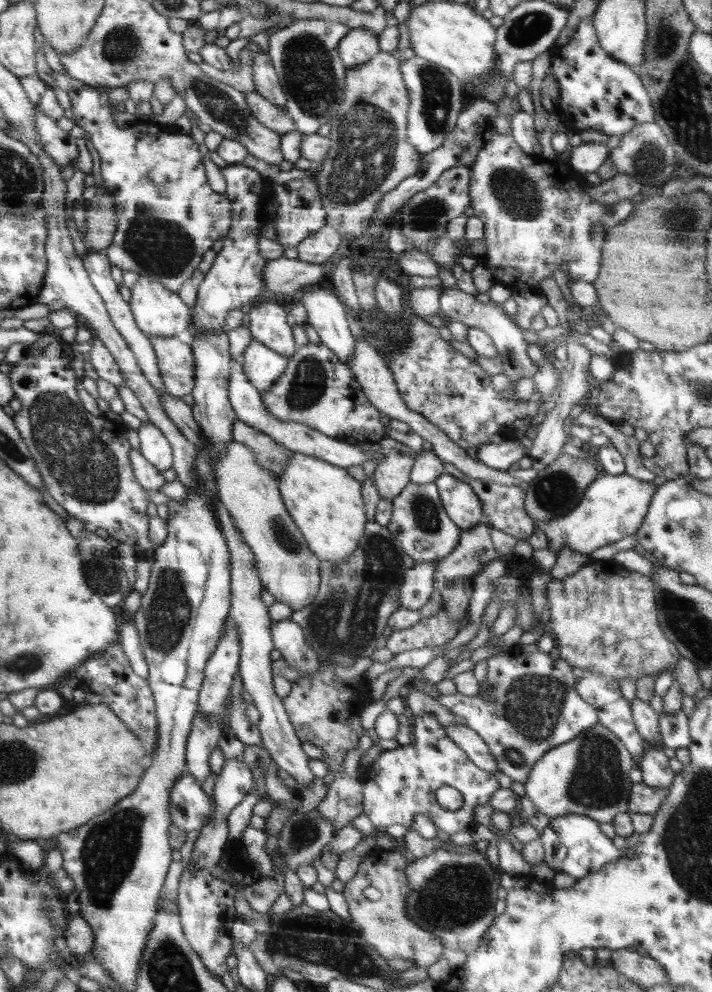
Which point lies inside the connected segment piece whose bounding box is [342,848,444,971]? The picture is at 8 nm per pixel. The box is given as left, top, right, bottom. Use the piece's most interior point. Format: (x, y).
(384, 923)

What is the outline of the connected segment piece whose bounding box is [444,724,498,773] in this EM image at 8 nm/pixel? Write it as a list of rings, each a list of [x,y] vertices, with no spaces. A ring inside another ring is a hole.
[[[455,724],[444,727],[444,730],[447,738],[450,738],[466,754],[470,762],[491,773],[498,770],[487,745],[475,730]]]

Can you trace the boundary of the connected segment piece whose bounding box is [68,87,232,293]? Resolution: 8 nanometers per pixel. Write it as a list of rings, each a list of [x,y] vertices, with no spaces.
[[[84,87],[69,90],[68,96],[76,126],[90,134],[90,140],[98,151],[102,184],[118,202],[117,216],[122,218],[122,226],[117,229],[118,238],[113,238],[114,246],[104,250],[105,256],[112,266],[161,282],[168,290],[177,293],[186,279],[198,269],[204,254],[215,242],[227,236],[232,225],[232,202],[224,193],[218,194],[210,189],[198,143],[190,135],[182,134],[176,124],[163,125],[141,117],[130,127],[120,128],[110,113],[109,96],[100,89]]]

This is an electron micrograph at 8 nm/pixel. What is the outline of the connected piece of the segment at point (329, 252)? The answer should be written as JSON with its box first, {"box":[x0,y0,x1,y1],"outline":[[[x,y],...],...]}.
{"box":[296,225,342,265],"outline":[[[325,225],[320,231],[298,243],[296,260],[322,265],[336,253],[342,240],[338,230]]]}

